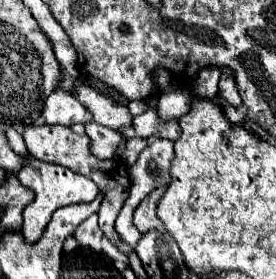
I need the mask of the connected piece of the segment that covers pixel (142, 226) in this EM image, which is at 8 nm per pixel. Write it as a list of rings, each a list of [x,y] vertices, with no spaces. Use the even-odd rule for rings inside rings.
[[[157,189],[157,191],[151,191],[143,201],[141,205],[137,207],[135,211],[135,217],[133,217],[133,225],[141,231],[141,233],[147,233],[147,231],[153,231],[153,229],[161,229],[161,221],[157,219],[157,203],[161,199],[161,195],[165,193],[165,189]]]

